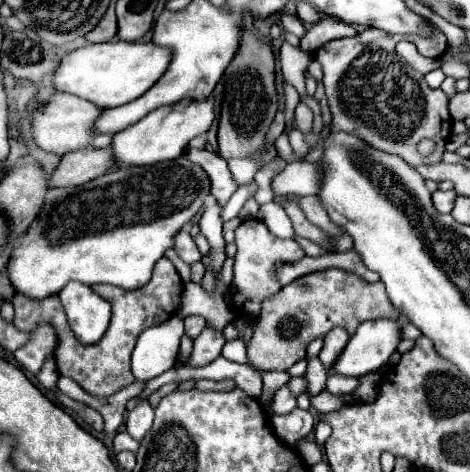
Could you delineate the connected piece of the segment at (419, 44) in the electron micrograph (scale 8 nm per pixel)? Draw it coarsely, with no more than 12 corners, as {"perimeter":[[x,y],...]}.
{"perimeter":[[440,30],[430,38],[414,36],[422,56],[440,58],[444,54],[446,36]]}

